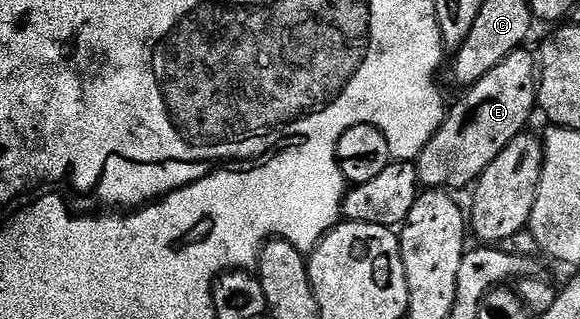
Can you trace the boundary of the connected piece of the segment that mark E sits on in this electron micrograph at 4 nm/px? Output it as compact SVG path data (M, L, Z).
M528 49L514 51L496 68L466 90L466 95L457 102L444 116L437 134L429 141L415 161L420 182L429 189L458 191L465 186L472 186L479 175L492 163L493 158L500 155L501 150L509 145L513 137L522 134L533 111L538 104L538 62L534 52Z

